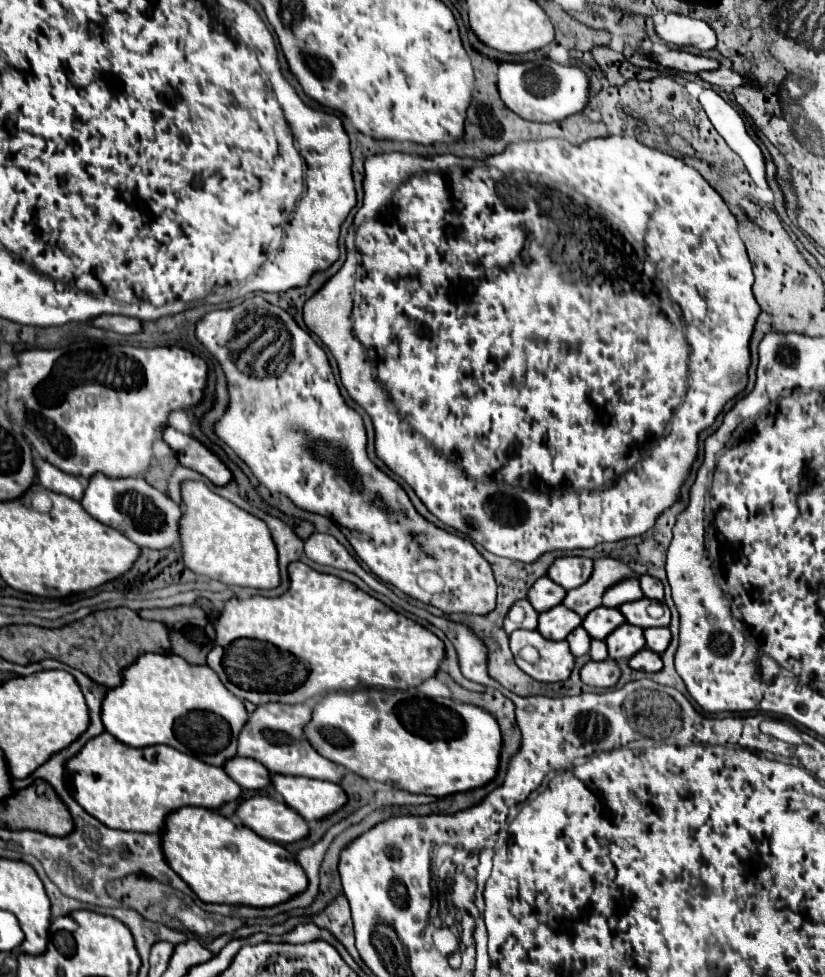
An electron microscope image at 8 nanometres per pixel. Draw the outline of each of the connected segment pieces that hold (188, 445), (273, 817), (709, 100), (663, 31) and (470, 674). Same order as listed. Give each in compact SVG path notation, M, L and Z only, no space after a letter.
M164 426L162 440L176 452L178 462L186 468L192 468L212 480L216 486L226 486L232 478L230 470L196 438L174 430L172 426Z
M252 796L236 808L236 816L262 838L288 844L308 834L308 822L284 802L270 796Z
M704 88L700 94L700 104L704 106L712 126L718 130L718 134L726 140L726 144L744 160L752 180L756 186L768 190L766 182L766 166L760 146L752 140L752 136L746 130L746 124L742 116L712 88Z
M668 14L666 22L656 26L656 32L662 40L676 46L696 46L700 50L710 50L718 44L718 36L708 22L684 14Z
M426 612L426 620L430 624L434 624L436 628L440 628L448 636L448 640L454 644L454 648L458 652L460 672L464 674L464 678L468 678L472 682L478 682L482 686L492 686L492 688L502 690L502 686L496 680L492 680L486 672L488 650L466 626L462 626L458 622L450 622L446 618L432 616L430 612Z

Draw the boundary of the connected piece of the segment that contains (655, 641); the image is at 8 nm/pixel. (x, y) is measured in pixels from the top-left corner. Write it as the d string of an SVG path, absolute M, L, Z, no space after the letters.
M648 628L646 632L646 646L658 654L662 654L670 644L670 630L668 628Z

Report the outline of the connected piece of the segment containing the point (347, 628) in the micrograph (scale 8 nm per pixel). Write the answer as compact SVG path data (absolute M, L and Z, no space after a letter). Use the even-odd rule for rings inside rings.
M292 562L288 576L290 588L286 594L278 598L230 598L216 620L216 644L206 664L240 700L248 700L256 706L268 702L298 704L332 690L354 690L358 684L378 690L406 690L436 674L438 662L444 658L444 644L424 626L390 610L354 584L330 574L320 574L302 562ZM272 646L290 654L272 654Z

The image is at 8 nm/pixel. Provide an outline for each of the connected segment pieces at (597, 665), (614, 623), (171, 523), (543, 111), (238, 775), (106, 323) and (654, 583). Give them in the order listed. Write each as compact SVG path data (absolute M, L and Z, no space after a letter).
M610 658L604 662L588 662L582 670L580 670L582 682L588 686L598 686L598 688L610 688L618 682L620 678L620 668L616 662L612 662Z
M600 606L596 610L592 610L584 620L582 620L582 626L584 630L590 634L590 638L596 638L596 640L606 640L606 636L610 632L614 632L620 624L624 624L626 618L620 614L618 608L606 608L606 606Z
M98 472L88 480L88 488L80 502L92 518L120 530L138 546L160 550L178 542L180 506L174 504L164 492L152 488L144 478L108 478Z
M554 60L544 62L502 62L498 68L498 90L502 90L502 102L520 118L530 122L560 122L586 108L590 100L590 78L580 66L562 66Z
M232 756L232 760L228 760L228 764L222 768L246 790L262 790L266 784L270 784L270 772L258 760Z
M96 316L96 320L90 320L92 326L98 326L102 330L112 330L118 334L136 334L142 328L142 322L136 318L128 318L128 316Z
M640 576L640 586L642 586L642 592L646 598L664 602L664 586L660 580L656 580L652 576Z

